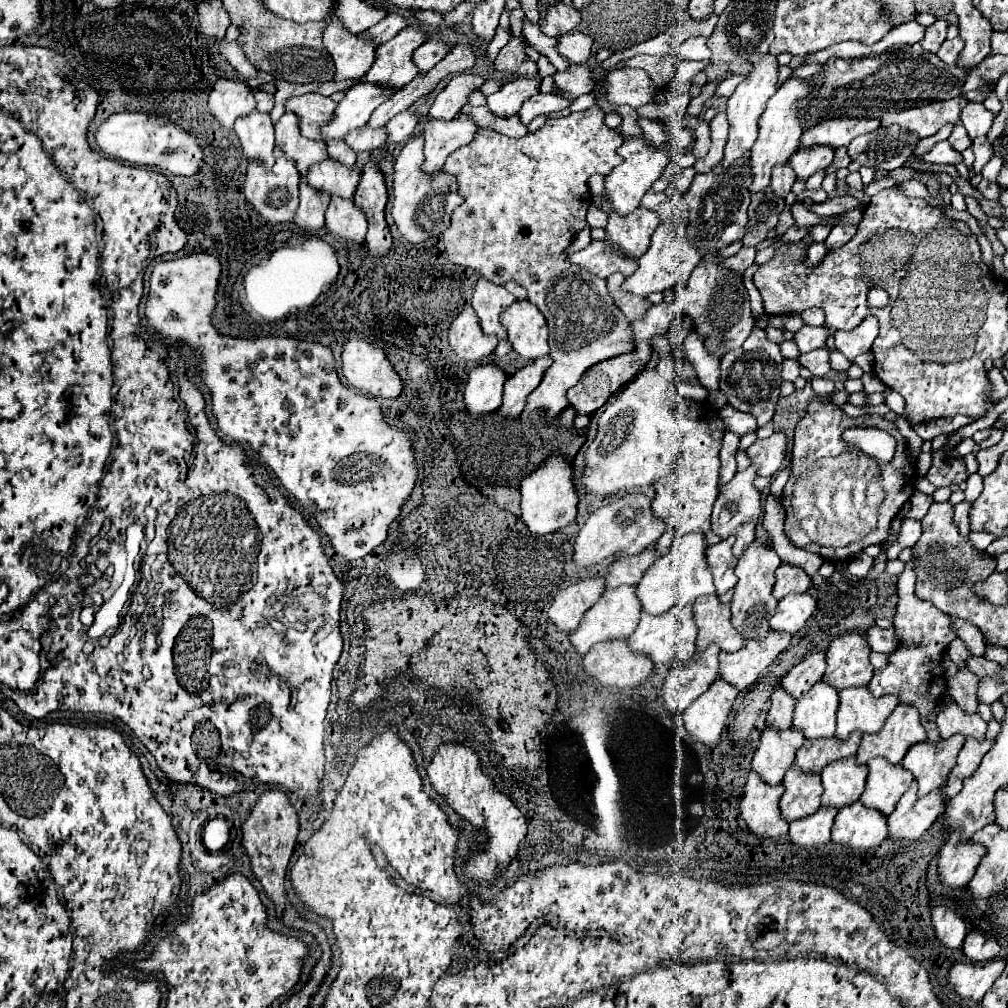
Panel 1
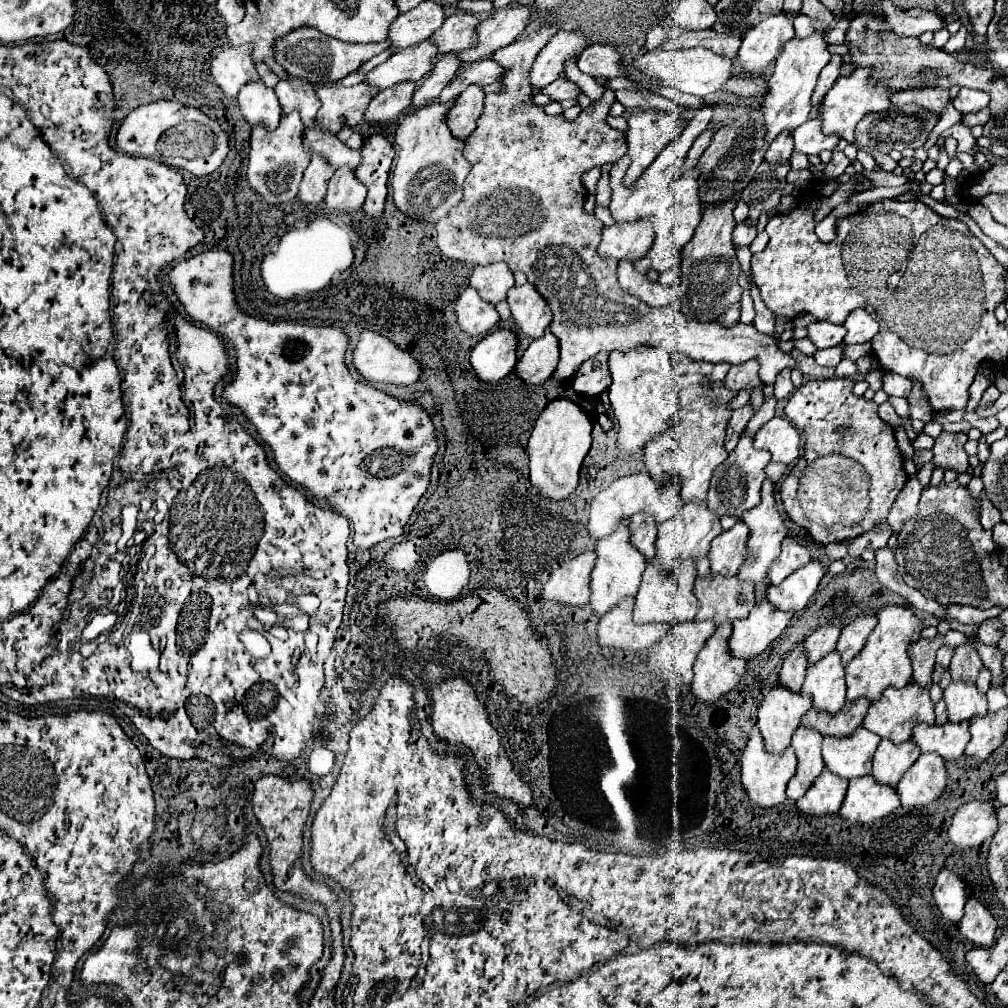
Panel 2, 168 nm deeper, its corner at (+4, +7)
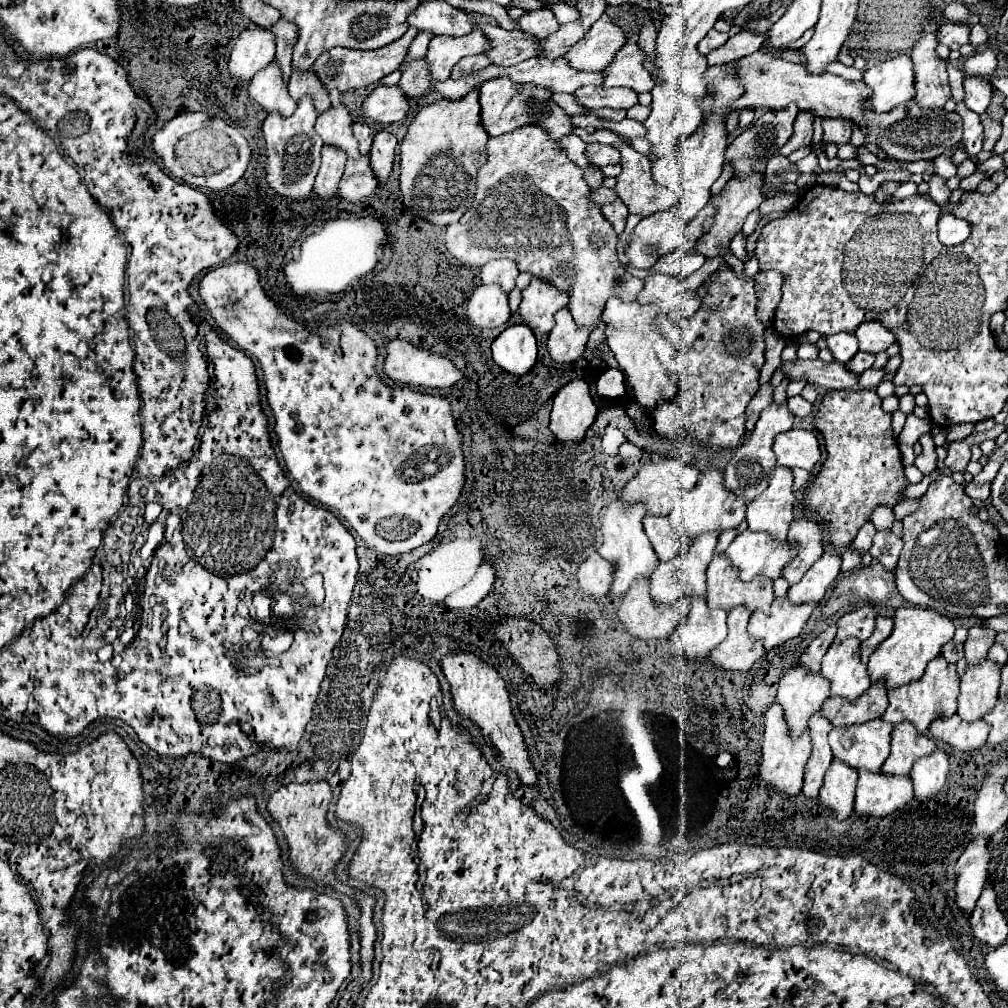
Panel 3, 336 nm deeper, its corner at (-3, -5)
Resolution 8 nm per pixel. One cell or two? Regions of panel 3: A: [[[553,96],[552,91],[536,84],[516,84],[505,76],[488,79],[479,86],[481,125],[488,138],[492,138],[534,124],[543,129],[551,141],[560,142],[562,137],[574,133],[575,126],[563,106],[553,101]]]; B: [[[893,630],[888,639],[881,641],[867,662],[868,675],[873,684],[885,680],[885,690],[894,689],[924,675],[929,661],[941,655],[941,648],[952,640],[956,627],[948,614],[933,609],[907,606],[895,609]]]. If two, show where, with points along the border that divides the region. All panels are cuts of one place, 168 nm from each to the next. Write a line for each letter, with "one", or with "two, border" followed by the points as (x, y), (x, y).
A: one
B: one

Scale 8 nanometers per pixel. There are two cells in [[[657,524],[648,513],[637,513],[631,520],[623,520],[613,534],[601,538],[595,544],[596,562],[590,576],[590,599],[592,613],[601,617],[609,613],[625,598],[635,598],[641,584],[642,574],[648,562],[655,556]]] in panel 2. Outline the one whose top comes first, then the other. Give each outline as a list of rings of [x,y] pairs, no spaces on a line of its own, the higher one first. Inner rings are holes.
[[[648,513],[633,515],[629,522],[629,530],[630,543],[646,560],[651,561],[655,556],[654,542],[656,542],[658,534],[657,524],[653,517]]]
[[[623,520],[613,534],[601,538],[595,544],[596,562],[590,576],[590,599],[588,606],[592,613],[601,617],[609,613],[625,598],[635,598],[641,584],[642,574],[648,565],[648,560],[630,543],[630,520]]]

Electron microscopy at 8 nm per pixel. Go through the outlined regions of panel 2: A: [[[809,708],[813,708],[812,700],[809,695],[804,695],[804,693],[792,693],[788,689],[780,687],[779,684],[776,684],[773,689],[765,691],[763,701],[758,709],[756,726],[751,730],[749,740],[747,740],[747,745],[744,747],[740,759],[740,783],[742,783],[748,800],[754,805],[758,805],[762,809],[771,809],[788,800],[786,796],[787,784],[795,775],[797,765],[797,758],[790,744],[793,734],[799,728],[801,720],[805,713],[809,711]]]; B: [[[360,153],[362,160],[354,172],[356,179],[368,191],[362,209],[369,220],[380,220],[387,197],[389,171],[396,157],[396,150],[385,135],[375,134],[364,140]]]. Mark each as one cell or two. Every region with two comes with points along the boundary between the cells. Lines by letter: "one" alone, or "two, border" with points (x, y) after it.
A: two, border (756, 725), (763, 742), (763, 747), (768, 752), (781, 753), (789, 745)
B: one

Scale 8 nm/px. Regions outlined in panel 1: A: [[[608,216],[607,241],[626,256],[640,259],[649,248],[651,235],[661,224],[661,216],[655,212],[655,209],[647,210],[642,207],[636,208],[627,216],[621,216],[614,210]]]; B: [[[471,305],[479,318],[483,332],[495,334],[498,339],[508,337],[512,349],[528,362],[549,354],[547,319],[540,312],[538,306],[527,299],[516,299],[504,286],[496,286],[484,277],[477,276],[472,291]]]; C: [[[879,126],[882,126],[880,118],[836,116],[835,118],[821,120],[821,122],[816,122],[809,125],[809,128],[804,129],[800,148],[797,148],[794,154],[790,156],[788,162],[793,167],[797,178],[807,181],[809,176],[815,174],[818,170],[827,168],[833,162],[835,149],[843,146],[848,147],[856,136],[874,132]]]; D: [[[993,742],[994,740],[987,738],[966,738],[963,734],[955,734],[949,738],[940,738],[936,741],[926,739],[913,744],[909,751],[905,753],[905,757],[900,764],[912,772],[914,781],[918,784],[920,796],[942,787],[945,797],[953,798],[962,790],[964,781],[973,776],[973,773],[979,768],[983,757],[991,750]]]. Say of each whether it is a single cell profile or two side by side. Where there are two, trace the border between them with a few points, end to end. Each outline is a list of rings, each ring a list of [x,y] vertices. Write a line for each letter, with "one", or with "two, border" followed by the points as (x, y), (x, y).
A: one
B: two, border (515, 298), (500, 315), (500, 322), (504, 327), (506, 336)
C: two, border (800, 147), (824, 144), (834, 149)
D: two, border (966, 738), (956, 757), (955, 767), (948, 774), (946, 782), (941, 786)

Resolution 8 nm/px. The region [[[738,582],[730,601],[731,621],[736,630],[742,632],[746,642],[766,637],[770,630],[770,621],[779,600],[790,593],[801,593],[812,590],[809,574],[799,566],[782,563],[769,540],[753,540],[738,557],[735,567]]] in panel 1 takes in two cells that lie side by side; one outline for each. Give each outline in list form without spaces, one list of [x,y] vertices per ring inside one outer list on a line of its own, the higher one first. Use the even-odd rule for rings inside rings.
[[[767,539],[751,541],[738,557],[738,564],[735,567],[738,582],[730,601],[731,621],[736,630],[744,634],[746,642],[762,639],[770,630],[770,621],[773,613],[776,612],[778,603],[778,600],[773,596],[773,587],[776,581],[775,572],[781,564],[781,558]]]
[[[782,563],[775,572],[776,581],[773,587],[773,596],[782,600],[790,593],[801,593],[812,590],[809,574],[799,566]]]

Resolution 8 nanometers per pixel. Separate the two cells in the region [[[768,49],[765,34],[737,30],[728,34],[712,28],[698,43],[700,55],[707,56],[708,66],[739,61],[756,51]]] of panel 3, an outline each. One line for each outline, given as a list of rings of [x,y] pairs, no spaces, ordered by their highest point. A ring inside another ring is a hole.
[[[712,28],[698,43],[698,53],[707,56],[707,53],[710,53],[710,50],[718,49],[718,47],[724,45],[730,36],[731,34],[719,32],[716,28]]]
[[[737,30],[732,32],[728,41],[707,53],[708,66],[718,64],[729,64],[739,61],[747,55],[752,55],[756,51],[768,49],[765,34],[756,34],[753,31]]]

